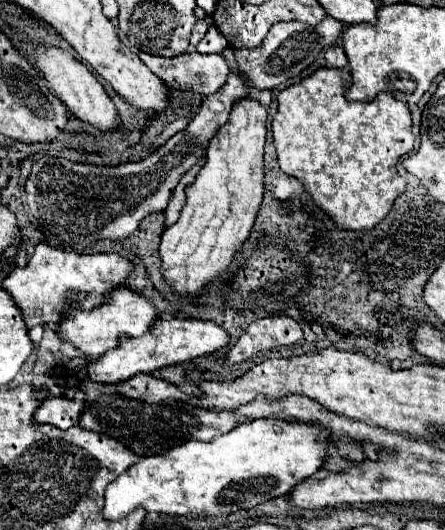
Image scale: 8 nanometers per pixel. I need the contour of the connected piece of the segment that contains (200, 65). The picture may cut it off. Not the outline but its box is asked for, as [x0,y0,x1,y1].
[139,51,229,95]

